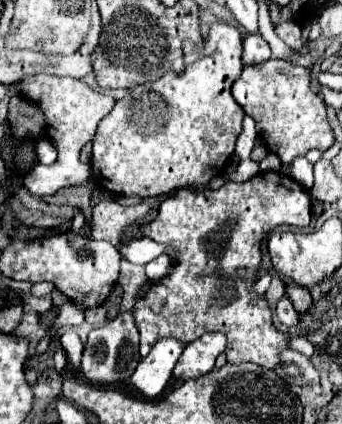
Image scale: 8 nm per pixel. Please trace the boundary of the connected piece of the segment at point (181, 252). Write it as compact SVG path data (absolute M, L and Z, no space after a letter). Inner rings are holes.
M278 171L258 173L244 183L224 183L218 191L212 189L178 189L176 195L168 197L160 209L158 217L142 227L142 235L158 243L168 243L178 251L178 263L174 269L156 281L146 297L138 299L134 305L134 317L140 331L140 355L146 357L152 345L160 337L178 337L184 343L198 339L206 331L222 331L228 337L226 357L230 363L256 363L272 369L280 359L278 353L288 347L284 333L276 331L272 325L272 311L264 297L252 293L256 271L260 267L260 243L266 233L278 225L308 227L310 225L310 195L308 189L288 175Z

